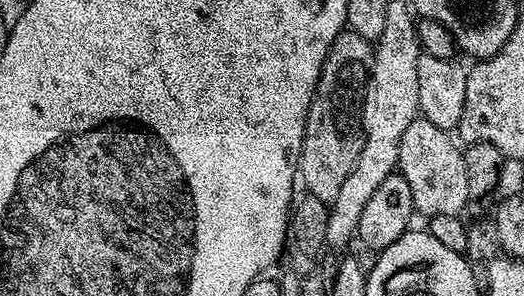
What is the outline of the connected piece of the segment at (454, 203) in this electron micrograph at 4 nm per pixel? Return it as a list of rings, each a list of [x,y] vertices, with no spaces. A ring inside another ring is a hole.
[[[416,117],[413,123],[409,123],[405,135],[401,135],[397,169],[405,183],[409,183],[409,191],[413,191],[416,214],[424,213],[427,219],[437,215],[458,217],[467,209],[469,179],[465,175],[463,149],[448,130],[429,123],[426,117]]]

